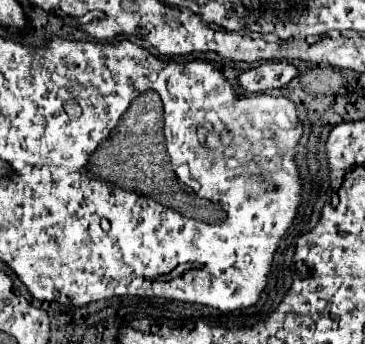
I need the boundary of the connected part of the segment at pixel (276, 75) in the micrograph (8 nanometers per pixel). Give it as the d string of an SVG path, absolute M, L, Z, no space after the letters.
M265 62L257 68L245 70L239 76L239 84L247 92L265 92L271 88L283 88L297 76L297 68L289 62Z

